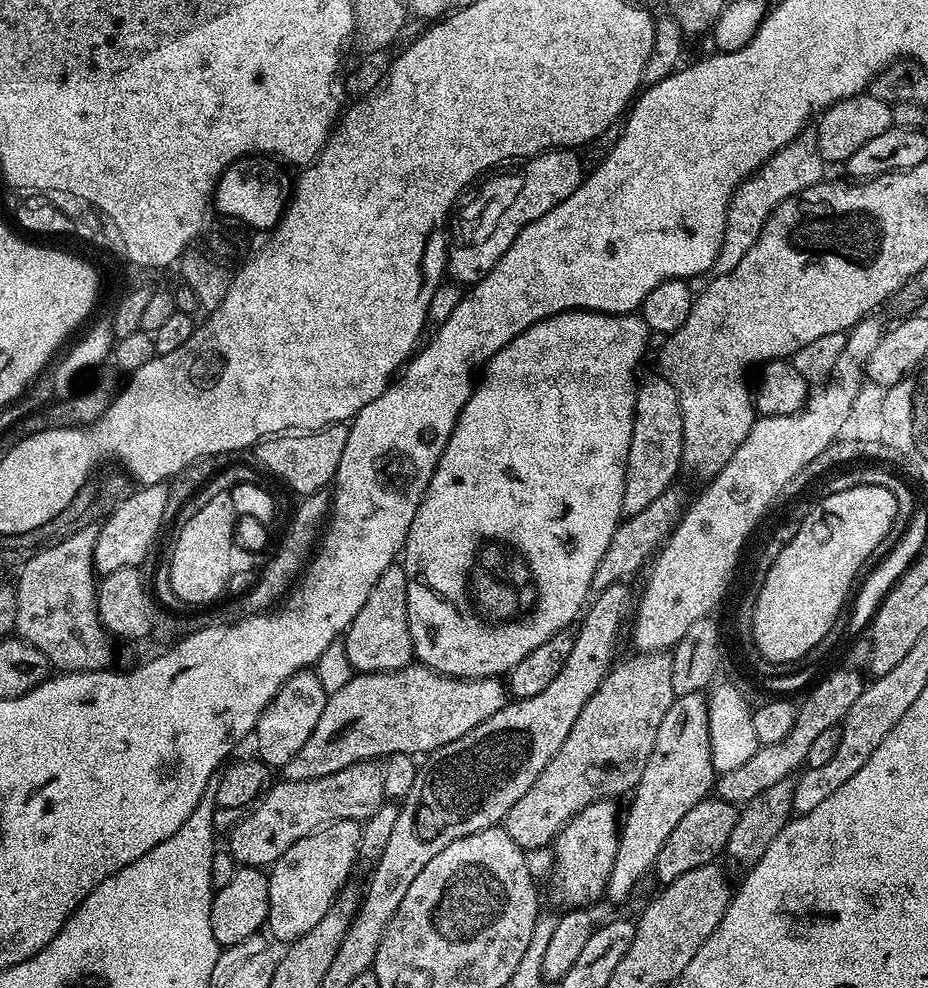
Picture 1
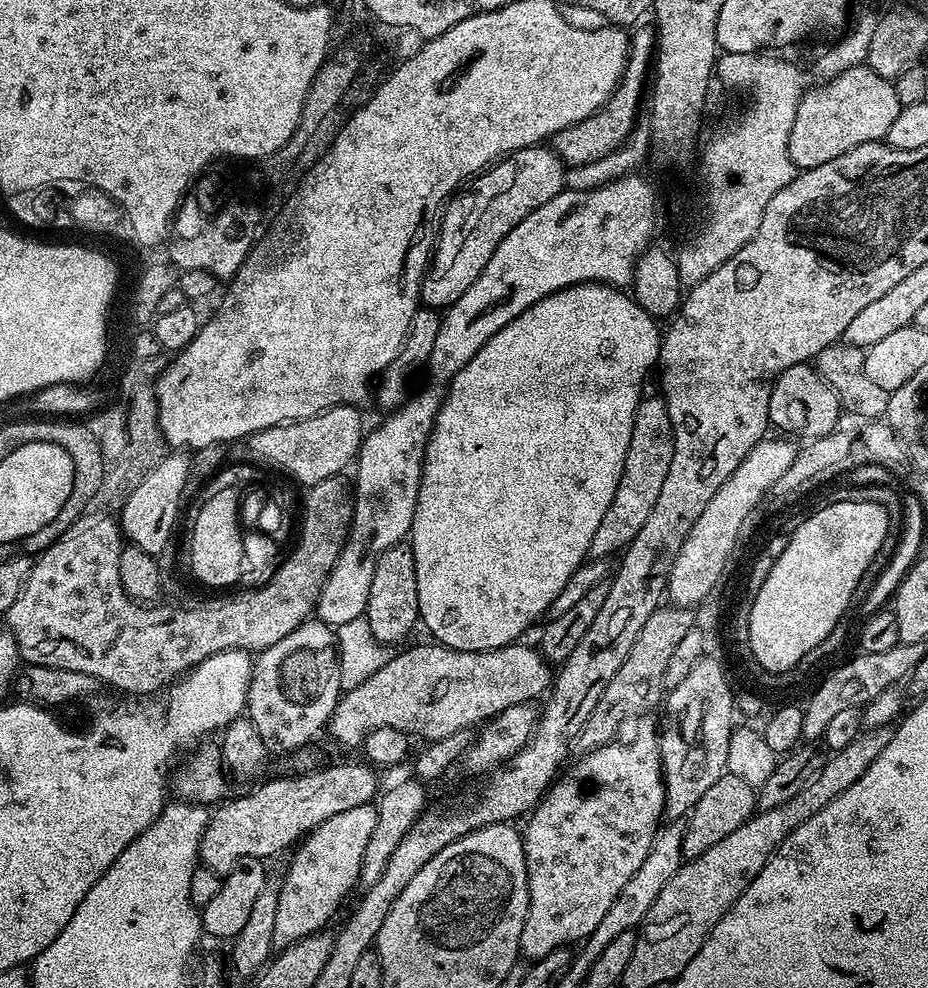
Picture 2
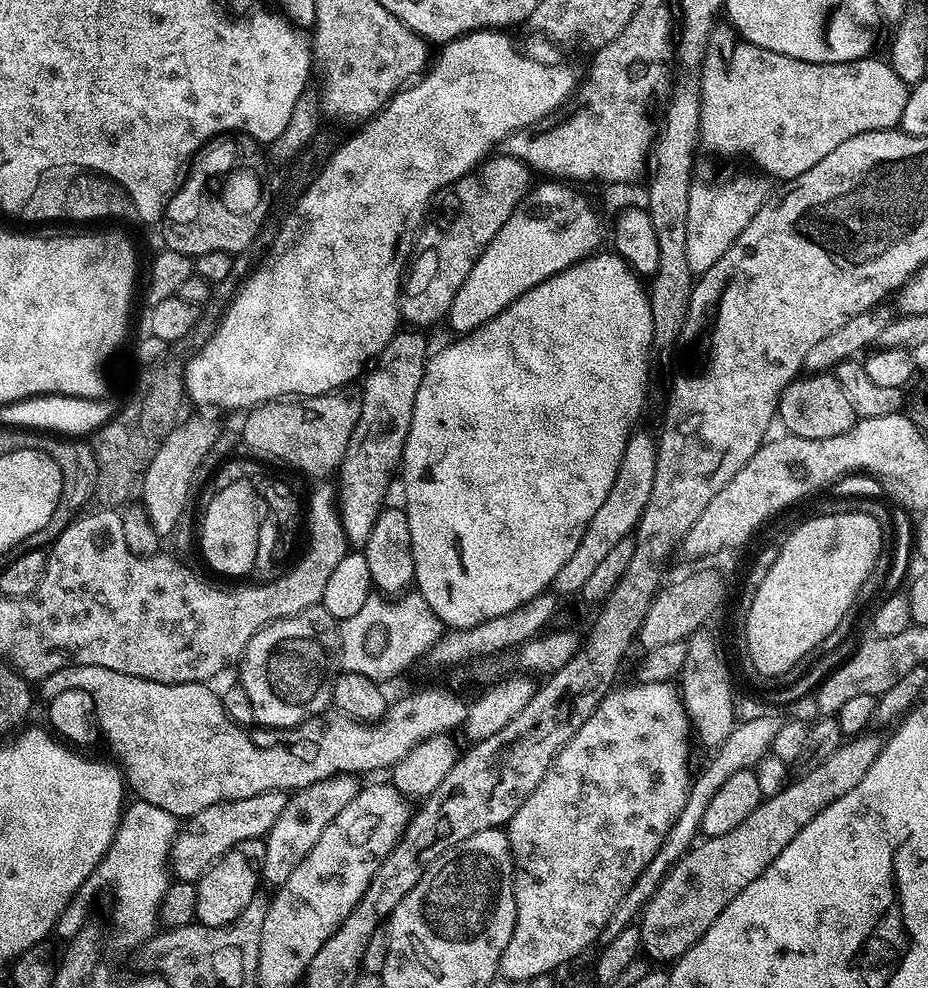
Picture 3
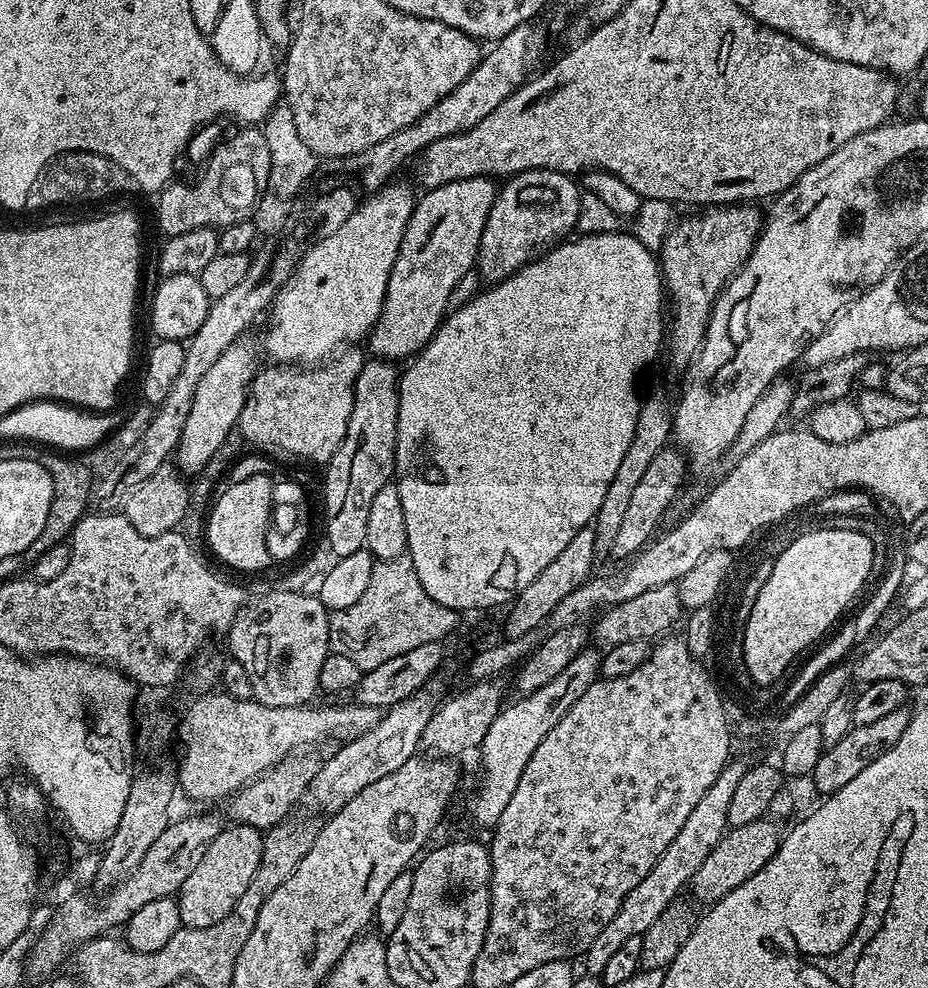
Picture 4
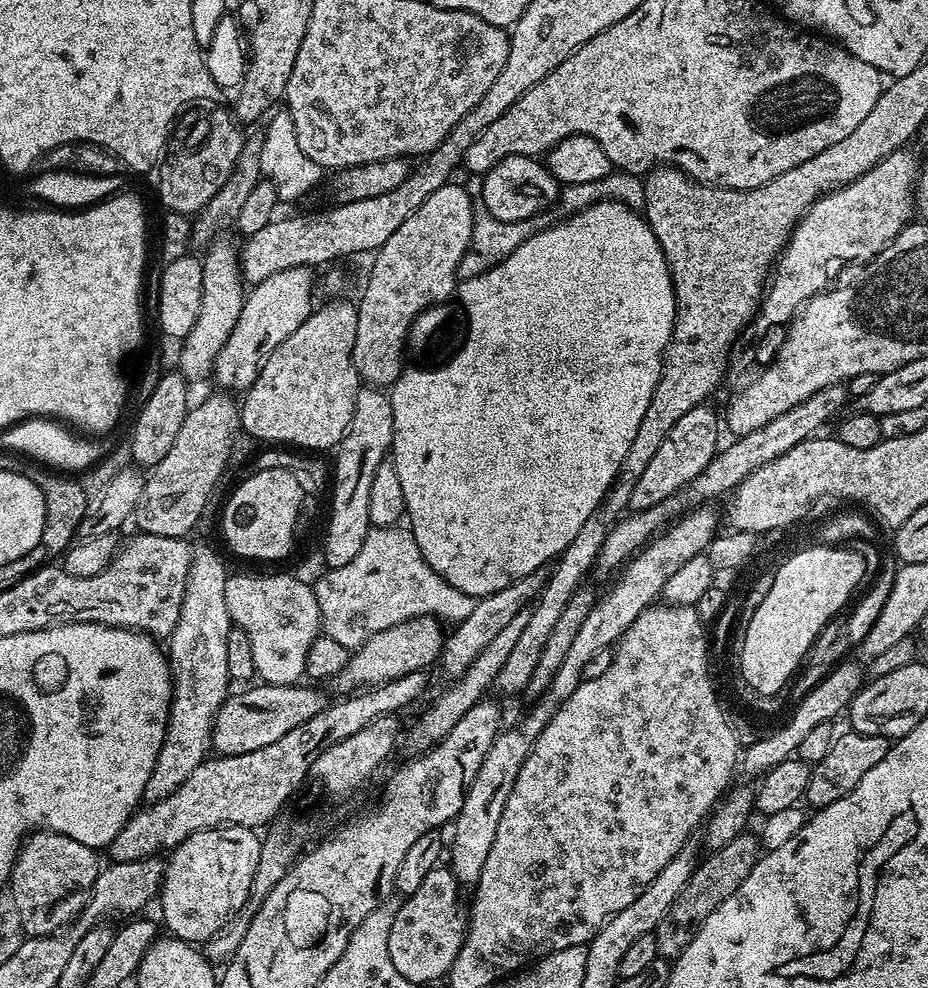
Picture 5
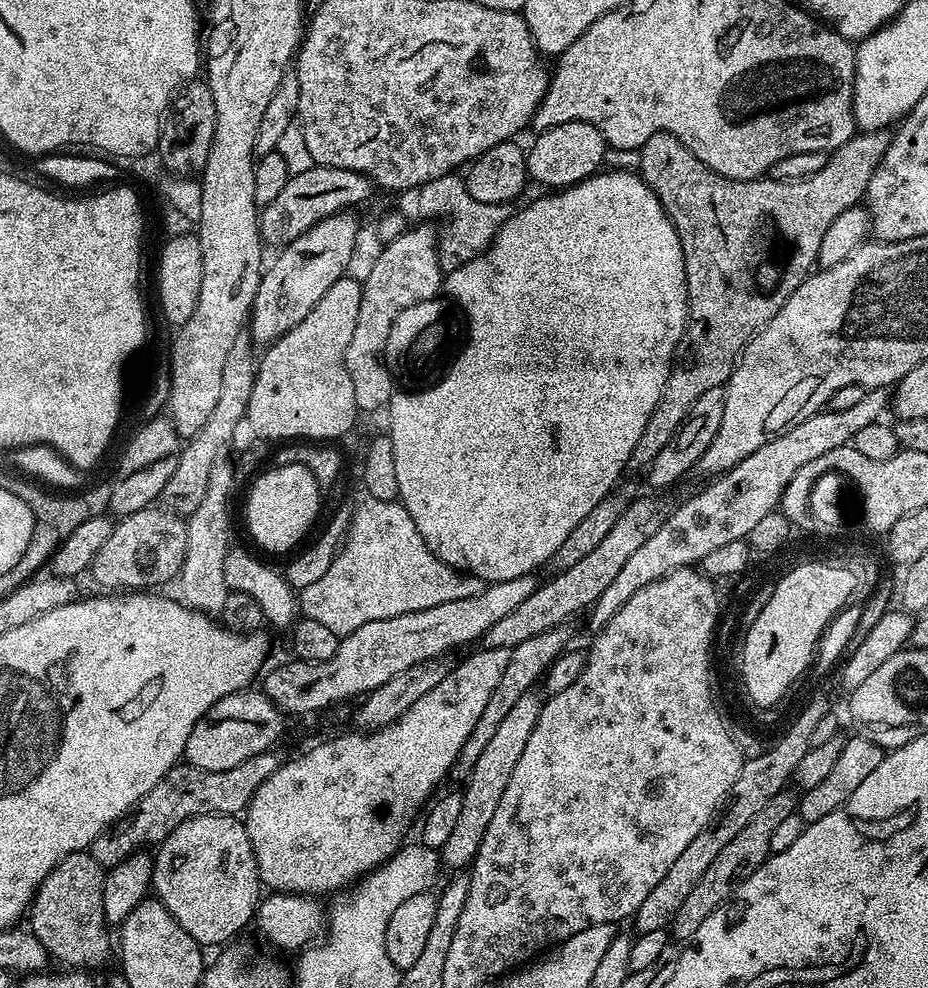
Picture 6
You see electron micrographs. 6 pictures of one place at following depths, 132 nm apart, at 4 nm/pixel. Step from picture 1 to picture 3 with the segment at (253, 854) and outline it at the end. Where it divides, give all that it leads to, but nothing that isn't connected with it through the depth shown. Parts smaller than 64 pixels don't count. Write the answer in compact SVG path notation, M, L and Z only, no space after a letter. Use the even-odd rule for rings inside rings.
M263 792L254 794L254 798L223 800L187 817L172 840L171 875L176 880L199 881L208 867L215 864L231 848L239 848L240 844L247 840L267 837L274 822L278 822L278 814L282 814L288 798L289 793L286 792Z

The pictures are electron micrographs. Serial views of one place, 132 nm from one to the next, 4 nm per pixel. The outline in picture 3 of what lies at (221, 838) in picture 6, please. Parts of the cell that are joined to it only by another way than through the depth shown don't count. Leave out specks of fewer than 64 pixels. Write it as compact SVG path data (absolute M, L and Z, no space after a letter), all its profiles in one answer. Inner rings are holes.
M247 840L239 848L231 848L212 864L200 877L196 884L198 906L196 920L206 926L226 926L246 910L250 898L258 894L256 888L262 884L262 857L264 854L264 840Z

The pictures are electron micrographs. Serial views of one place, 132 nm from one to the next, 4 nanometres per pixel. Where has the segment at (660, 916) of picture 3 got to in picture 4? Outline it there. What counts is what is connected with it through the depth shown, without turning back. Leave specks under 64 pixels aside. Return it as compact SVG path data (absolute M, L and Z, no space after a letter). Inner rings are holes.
M771 818L746 822L746 826L729 828L724 833L722 842L718 842L718 846L710 850L706 862L698 866L698 874L694 874L690 892L693 892L704 906L718 903L726 894L730 894L730 890L742 886L746 878L754 878L754 874L758 874L758 870L762 870L762 866L766 866L766 862L774 858L774 854L780 848L781 839L781 825Z

